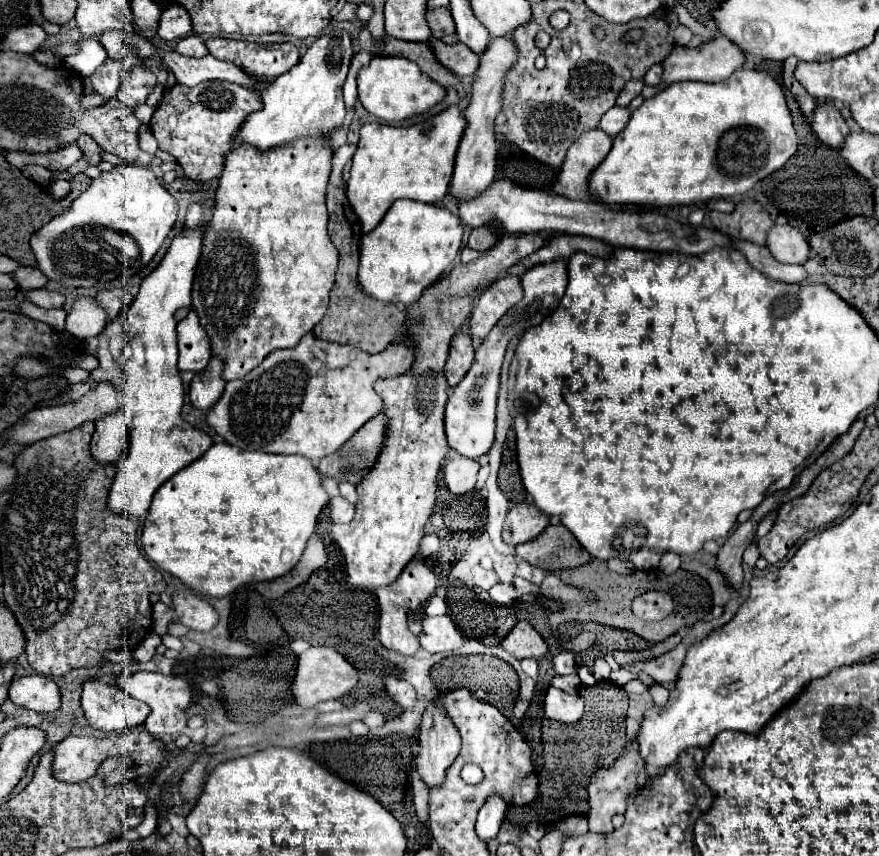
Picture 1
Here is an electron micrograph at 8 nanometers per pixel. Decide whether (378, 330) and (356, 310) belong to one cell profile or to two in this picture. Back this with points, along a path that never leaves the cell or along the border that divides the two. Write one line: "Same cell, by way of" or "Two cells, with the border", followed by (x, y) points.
Same cell, by way of (363, 324)

